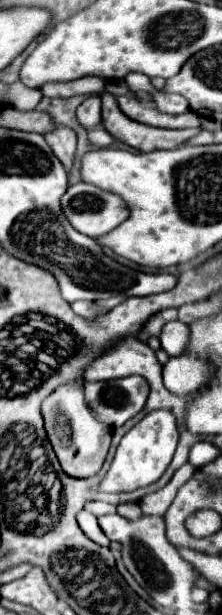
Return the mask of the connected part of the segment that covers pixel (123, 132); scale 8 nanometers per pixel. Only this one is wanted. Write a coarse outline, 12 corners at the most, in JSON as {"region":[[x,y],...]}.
{"region":[[102,95],[102,125],[138,151],[176,149],[202,127],[172,131],[140,125]]}

